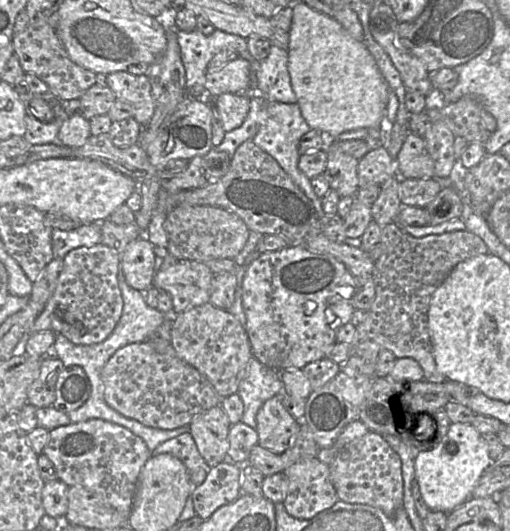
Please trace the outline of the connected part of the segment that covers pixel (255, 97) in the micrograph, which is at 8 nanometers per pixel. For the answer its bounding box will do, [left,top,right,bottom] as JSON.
[217,93,325,217]

